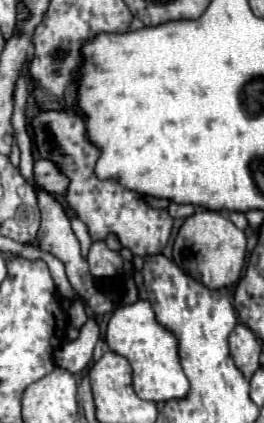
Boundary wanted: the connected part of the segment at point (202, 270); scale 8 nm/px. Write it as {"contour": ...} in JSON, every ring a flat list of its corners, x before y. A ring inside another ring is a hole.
{"contour":[[196,211,184,221,184,225,180,227,174,239,172,261,188,277,196,279,208,289,222,289,222,287,234,285,240,279,244,259,246,259,244,231,240,231,226,215,216,211]]}

